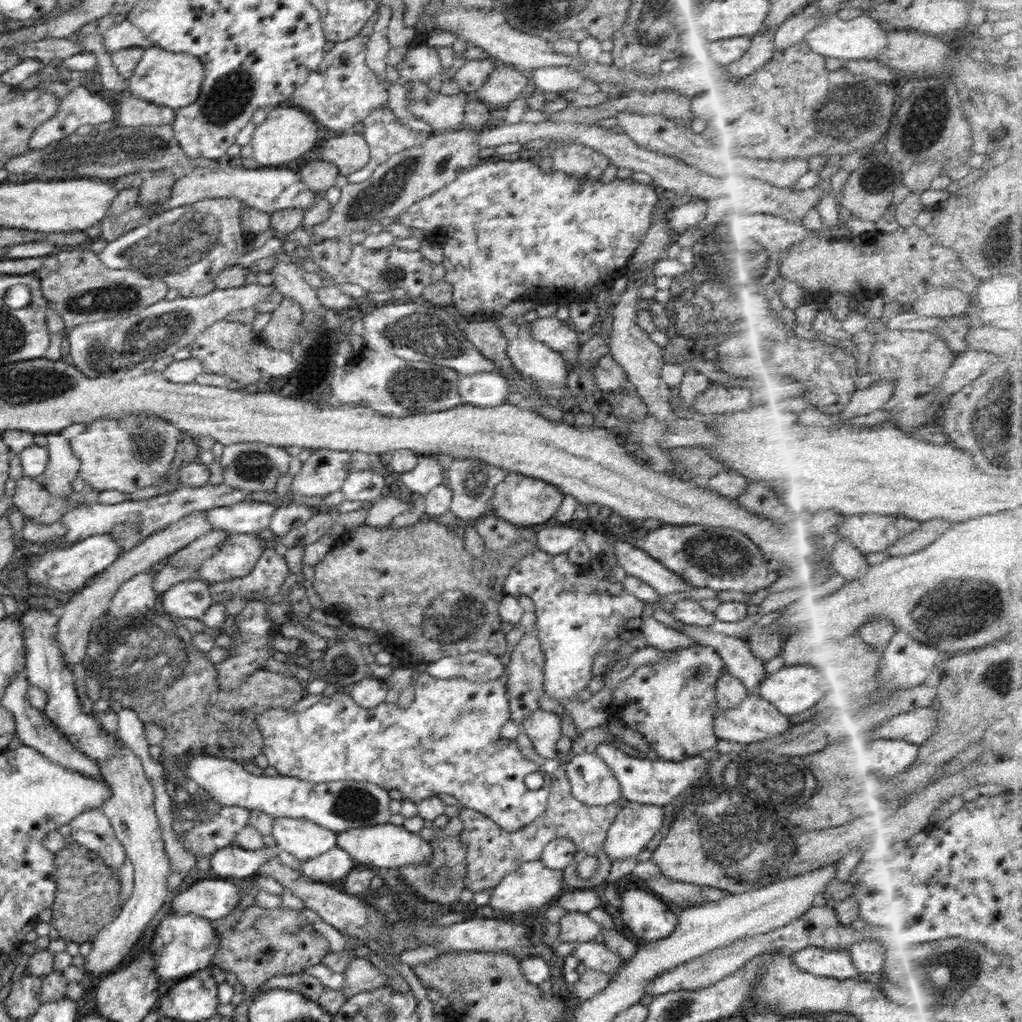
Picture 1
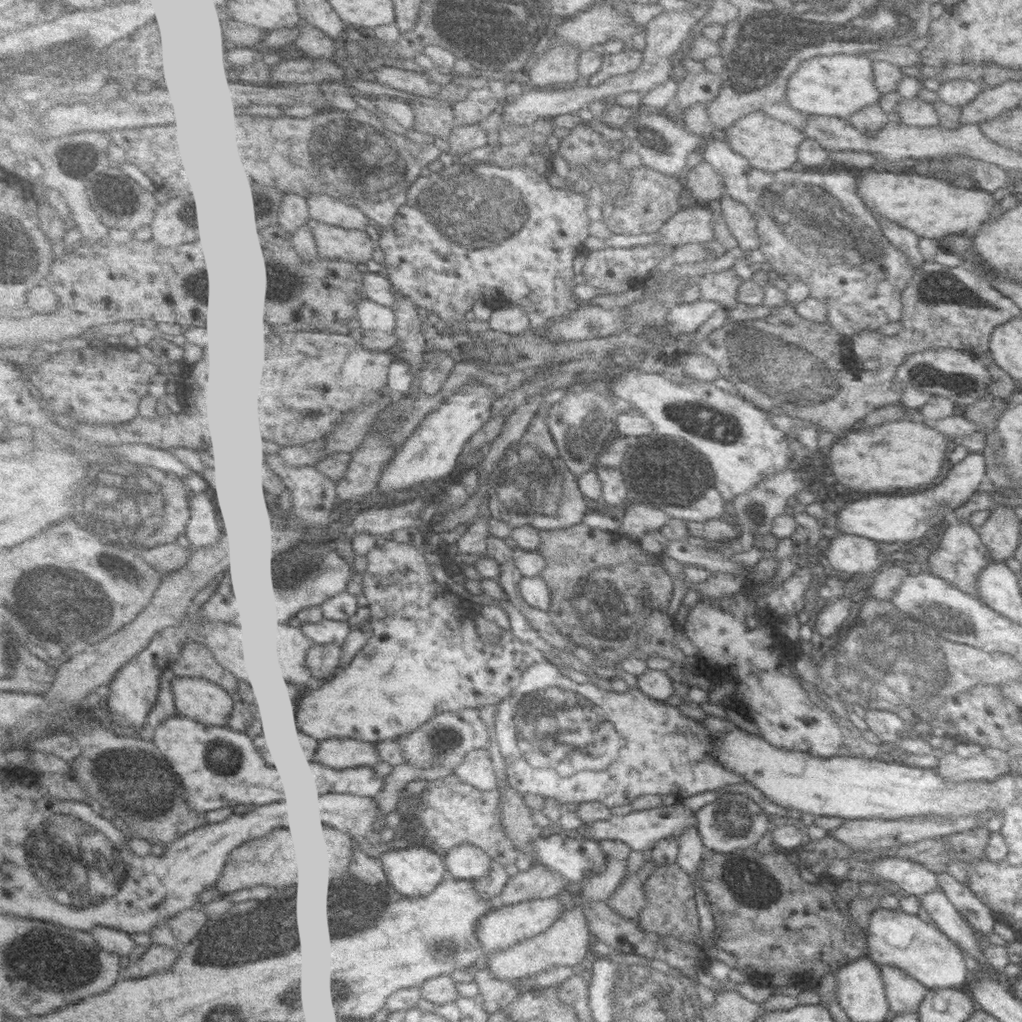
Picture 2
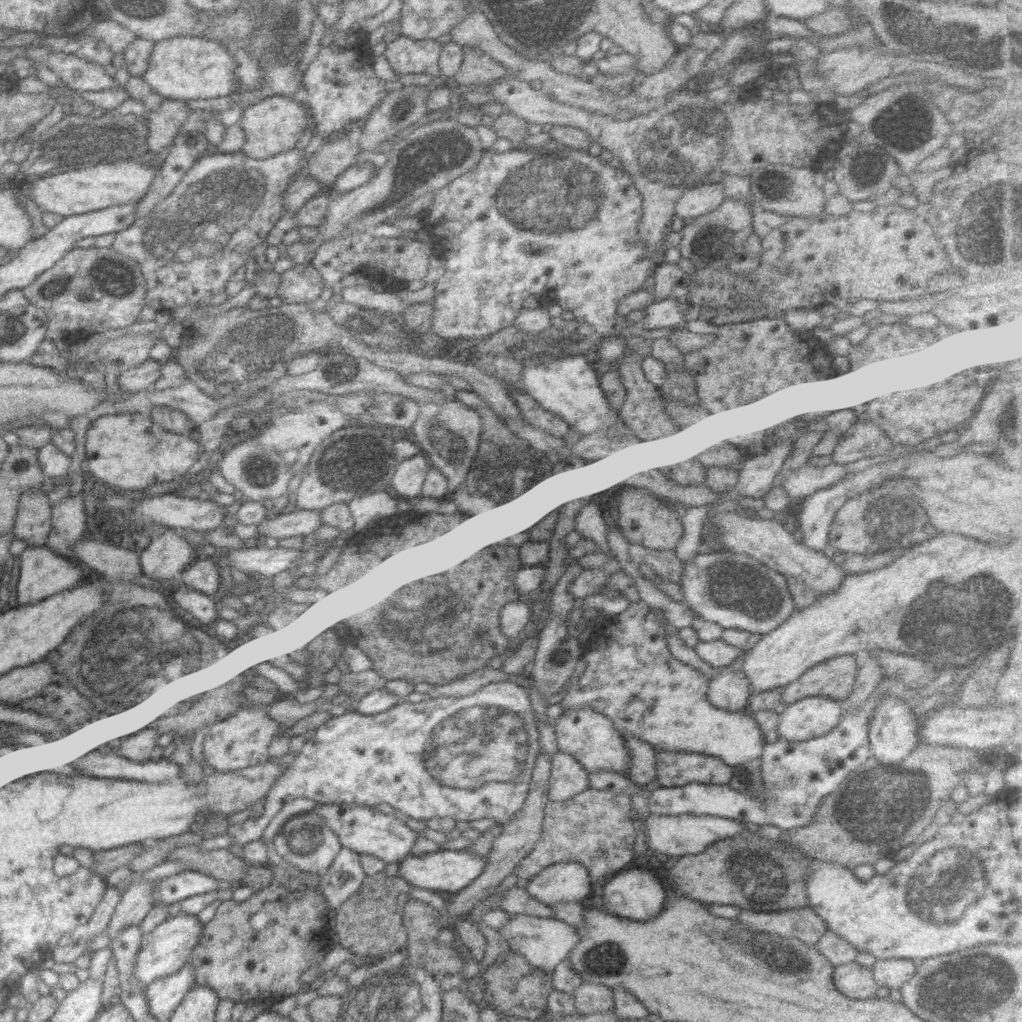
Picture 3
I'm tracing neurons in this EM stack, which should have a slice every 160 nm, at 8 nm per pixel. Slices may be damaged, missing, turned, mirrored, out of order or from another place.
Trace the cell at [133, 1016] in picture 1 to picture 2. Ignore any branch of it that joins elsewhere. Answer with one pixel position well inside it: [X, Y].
[943, 1013]

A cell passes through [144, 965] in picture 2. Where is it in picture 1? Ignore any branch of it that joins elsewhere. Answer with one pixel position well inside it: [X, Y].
[814, 961]

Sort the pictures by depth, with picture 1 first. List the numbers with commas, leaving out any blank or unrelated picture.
1, 3, 2

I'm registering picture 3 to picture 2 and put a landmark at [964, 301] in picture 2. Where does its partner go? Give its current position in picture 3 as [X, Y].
[74, 284]

